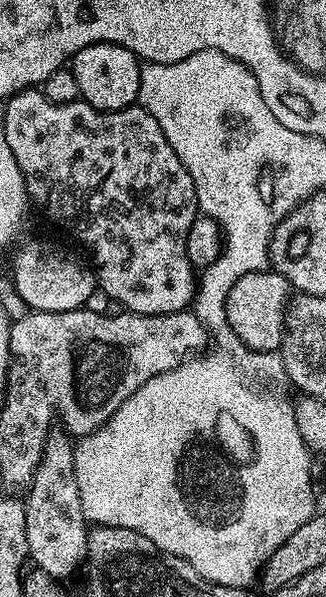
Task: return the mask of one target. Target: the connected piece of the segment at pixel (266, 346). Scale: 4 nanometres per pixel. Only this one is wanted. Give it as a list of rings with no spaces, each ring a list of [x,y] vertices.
[[[273,268],[253,270],[232,284],[226,301],[226,323],[230,331],[250,350],[272,354],[282,349],[286,331],[286,307],[292,297],[290,282]]]

